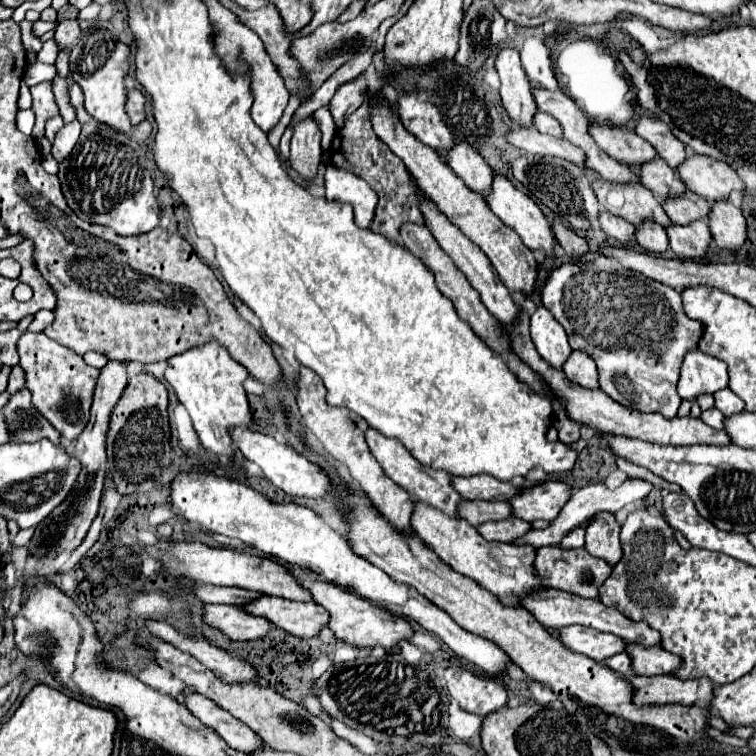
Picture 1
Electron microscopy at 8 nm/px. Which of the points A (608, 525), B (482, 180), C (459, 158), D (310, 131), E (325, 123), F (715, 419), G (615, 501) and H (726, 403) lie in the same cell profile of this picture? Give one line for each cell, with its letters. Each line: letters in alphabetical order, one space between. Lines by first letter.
A
B C
D
E
F
G
H

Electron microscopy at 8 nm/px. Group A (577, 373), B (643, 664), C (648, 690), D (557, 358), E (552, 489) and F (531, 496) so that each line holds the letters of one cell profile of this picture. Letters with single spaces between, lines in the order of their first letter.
A
B
C
D
E F

